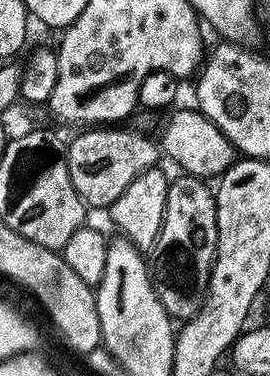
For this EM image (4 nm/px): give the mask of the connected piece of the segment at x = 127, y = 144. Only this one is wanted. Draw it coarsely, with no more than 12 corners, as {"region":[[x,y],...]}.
{"region":[[99,125],[65,147],[88,208],[111,208],[159,162],[160,144]]}

